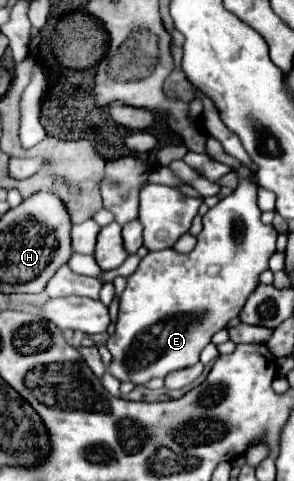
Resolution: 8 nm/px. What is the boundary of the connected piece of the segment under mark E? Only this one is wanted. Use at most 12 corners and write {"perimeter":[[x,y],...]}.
{"perimeter":[[248,166],[196,248],[148,252],[108,372],[194,366],[276,252]]}

